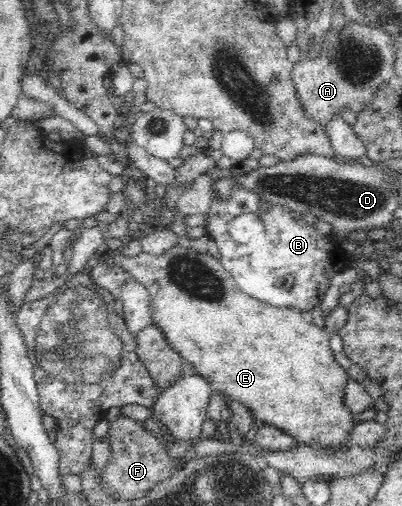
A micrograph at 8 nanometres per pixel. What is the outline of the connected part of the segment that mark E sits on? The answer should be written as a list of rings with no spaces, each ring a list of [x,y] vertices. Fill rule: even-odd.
[[[182,237],[180,242],[174,243],[170,249],[166,249],[160,255],[150,255],[149,253],[141,252],[136,256],[129,257],[124,256],[120,252],[115,254],[119,265],[132,276],[132,279],[140,282],[148,290],[148,294],[150,294],[150,306],[152,306],[152,323],[160,325],[160,330],[164,332],[169,345],[172,345],[173,349],[179,351],[179,355],[186,364],[192,366],[192,369],[201,377],[214,380],[214,383],[218,384],[218,388],[227,392],[228,397],[246,406],[258,424],[274,426],[274,428],[287,433],[287,435],[295,439],[296,446],[307,445],[307,447],[312,447],[313,449],[348,448],[352,444],[352,429],[357,423],[354,421],[355,415],[345,406],[345,388],[350,380],[348,373],[335,361],[334,353],[332,353],[330,347],[330,335],[326,334],[325,329],[318,328],[313,322],[304,319],[304,312],[302,311],[272,308],[246,295],[237,286],[233,275],[223,268],[219,259],[214,258],[208,253],[197,252],[189,242],[189,237]]]

